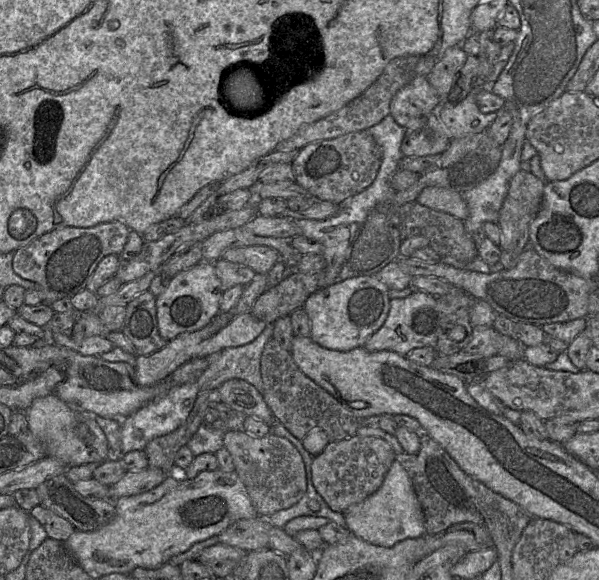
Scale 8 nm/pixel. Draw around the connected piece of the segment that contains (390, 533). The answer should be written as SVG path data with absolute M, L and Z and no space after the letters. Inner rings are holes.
M396 460L381 487L361 503L348 508L343 515L345 525L353 535L374 545L389 547L405 539L426 534L422 506L407 471Z

